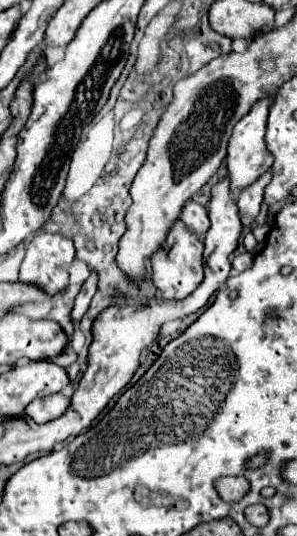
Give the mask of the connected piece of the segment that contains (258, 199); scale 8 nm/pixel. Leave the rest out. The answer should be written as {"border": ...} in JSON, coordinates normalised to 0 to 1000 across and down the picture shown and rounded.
{"border":[[[909,319],[889,323],[889,330],[875,330],[875,338],[848,341],[835,353],[815,353],[801,364],[801,394],[808,394],[808,409],[862,409],[869,394],[875,394],[875,379],[882,379],[882,360],[889,349],[909,338]]]}

